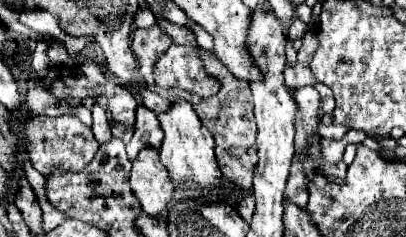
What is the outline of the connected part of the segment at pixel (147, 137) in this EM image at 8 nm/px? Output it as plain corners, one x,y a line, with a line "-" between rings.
137,107
137,121
135,121
135,135
127,143
127,155
131,161
139,155
141,149
153,147
159,149
163,139
163,131
159,127
159,119
147,107

